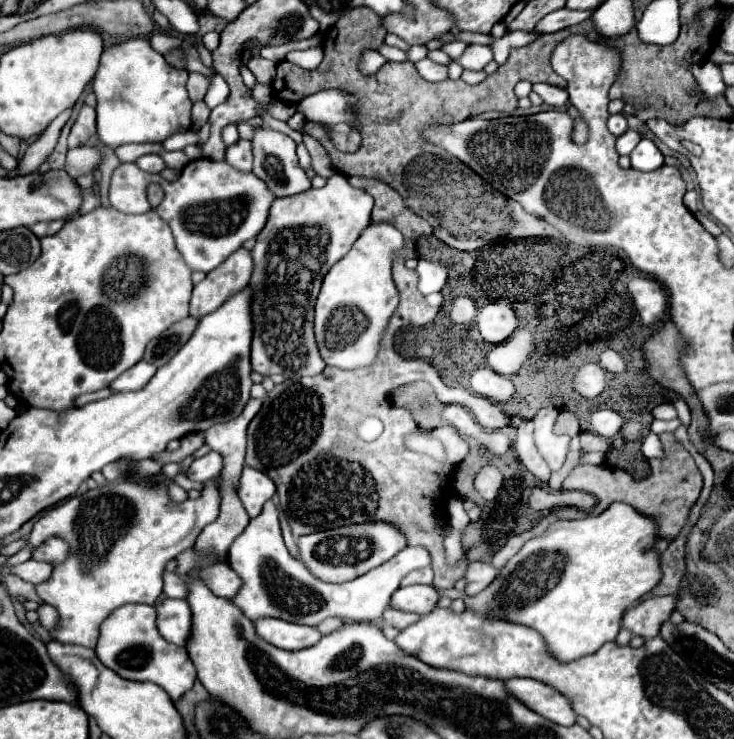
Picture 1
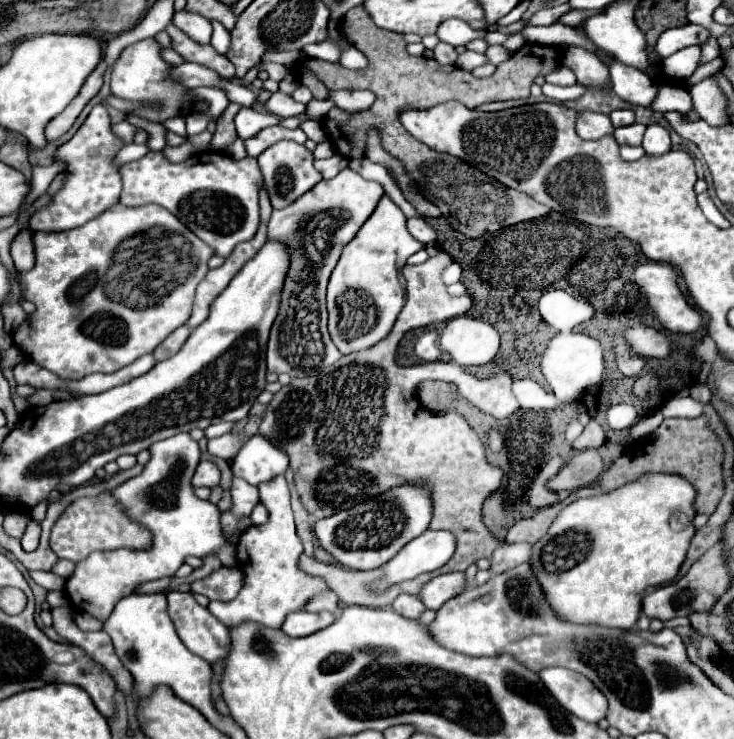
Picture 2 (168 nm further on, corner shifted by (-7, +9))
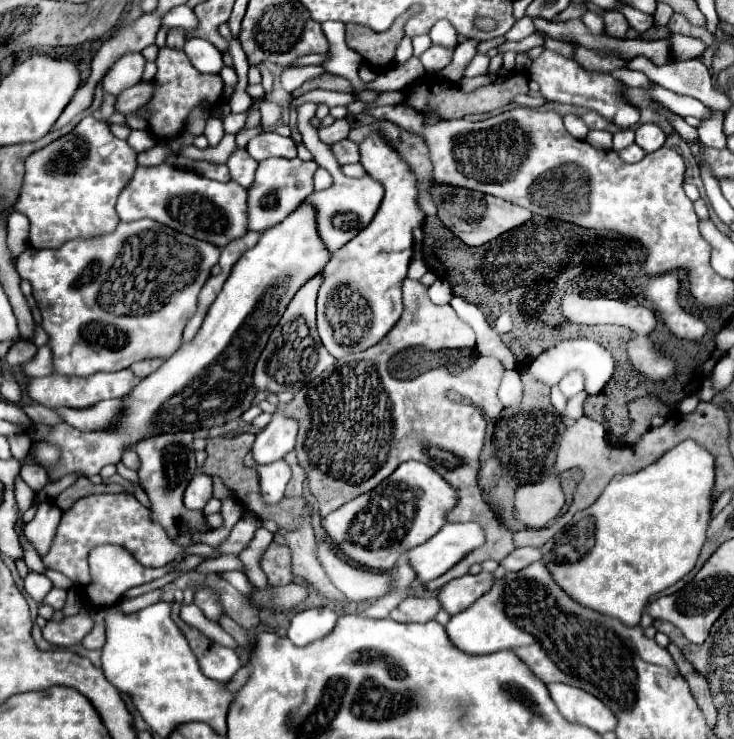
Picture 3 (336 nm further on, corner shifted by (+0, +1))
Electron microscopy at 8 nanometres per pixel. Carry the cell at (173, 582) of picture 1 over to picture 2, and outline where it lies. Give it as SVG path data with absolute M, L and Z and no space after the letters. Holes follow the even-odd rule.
M220 567L212 575L194 581L192 593L202 593L210 601L232 601L244 585L244 573L240 567Z

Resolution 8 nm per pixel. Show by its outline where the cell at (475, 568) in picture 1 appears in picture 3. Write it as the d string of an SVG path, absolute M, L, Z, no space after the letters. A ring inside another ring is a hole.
M519 547L515 549L509 557L505 557L503 561L499 561L501 567L505 567L507 571L519 571L523 567L527 567L533 561L539 561L539 549L537 547Z

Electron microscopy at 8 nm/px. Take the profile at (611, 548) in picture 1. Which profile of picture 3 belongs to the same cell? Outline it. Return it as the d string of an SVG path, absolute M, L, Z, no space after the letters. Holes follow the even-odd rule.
M681 441L677 447L673 447L671 451L667 451L657 463L637 471L637 473L631 473L631 475L615 475L613 481L605 487L605 491L599 495L599 499L589 505L587 509L583 511L577 511L571 519L571 523L567 527L563 527L559 533L555 533L543 547L541 547L541 553L543 553L543 563L547 565L553 581L575 601L579 603L581 607L585 609L591 609L595 613L601 613L605 617L613 617L613 619L619 619L623 625L627 627L635 627L639 625L639 619L641 619L641 613L647 605L647 601L661 593L663 589L675 585L681 577L685 577L693 567L695 567L695 561L697 561L697 555L703 547L703 541L705 541L705 531L707 531L707 523L709 523L709 513L711 513L711 485L715 481L715 473L713 473L713 457L703 449L699 447L695 441Z

